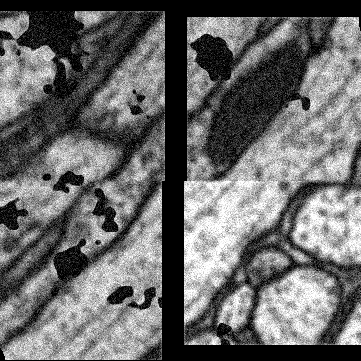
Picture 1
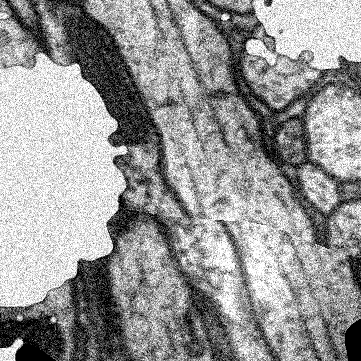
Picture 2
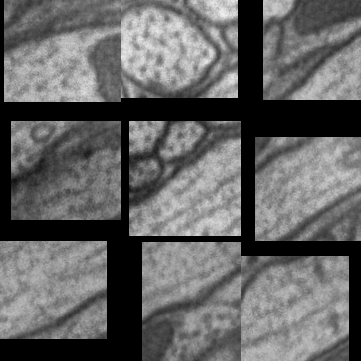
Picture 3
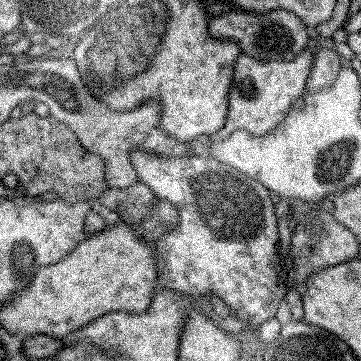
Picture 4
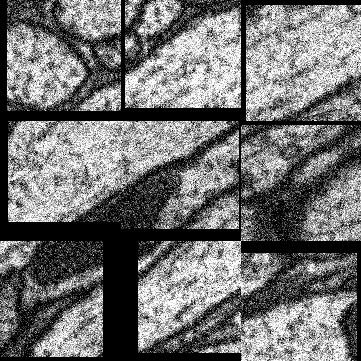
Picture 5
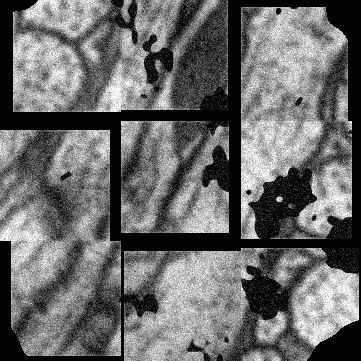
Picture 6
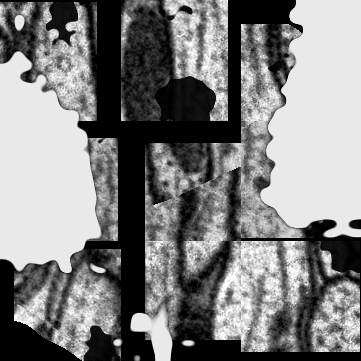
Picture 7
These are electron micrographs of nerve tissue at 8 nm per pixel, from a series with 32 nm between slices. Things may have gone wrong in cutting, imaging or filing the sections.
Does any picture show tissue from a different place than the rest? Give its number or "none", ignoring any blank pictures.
4

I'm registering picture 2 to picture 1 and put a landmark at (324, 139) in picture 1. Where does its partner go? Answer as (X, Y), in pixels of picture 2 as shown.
(167, 29)

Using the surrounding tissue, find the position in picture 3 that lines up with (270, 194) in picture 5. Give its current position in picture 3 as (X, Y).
(21, 175)

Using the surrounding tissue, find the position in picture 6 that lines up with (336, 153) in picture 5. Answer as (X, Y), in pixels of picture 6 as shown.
(89, 270)

